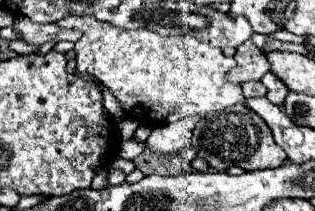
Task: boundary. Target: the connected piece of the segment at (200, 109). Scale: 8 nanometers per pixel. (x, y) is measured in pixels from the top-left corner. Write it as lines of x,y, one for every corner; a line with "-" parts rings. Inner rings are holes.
65,17
55,21
57,27
63,29
77,29
81,31
81,39
75,43
75,53
77,53
77,67
79,71
87,71
95,79
99,79
119,101
121,109
125,111
127,117
137,119
141,125
167,125
181,121
191,115
205,117
211,111
223,111
227,107
233,107
235,103
243,101
241,87
227,83
225,75
231,67
235,67
235,59
223,55
221,49
209,47
201,41
197,41
191,35
181,35
181,37
161,37
159,33
147,31
147,29
119,29
111,23
97,21
95,17
-
159,109
167,109
167,115
157,121
155,113

